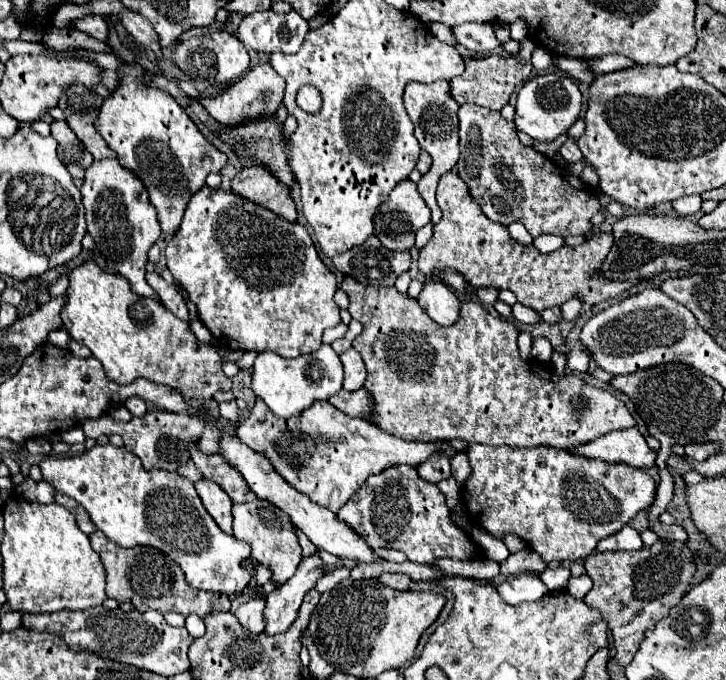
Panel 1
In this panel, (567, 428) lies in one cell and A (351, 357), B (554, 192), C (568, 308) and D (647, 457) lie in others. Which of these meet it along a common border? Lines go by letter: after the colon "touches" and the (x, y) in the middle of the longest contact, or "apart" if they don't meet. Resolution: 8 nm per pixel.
A: touches (363, 363)
B: apart
C: apart
D: touches (603, 435)

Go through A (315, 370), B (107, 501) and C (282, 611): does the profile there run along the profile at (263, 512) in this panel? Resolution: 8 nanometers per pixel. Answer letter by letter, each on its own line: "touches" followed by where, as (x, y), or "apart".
A: apart
B: touches (245, 543)
C: touches (291, 576)

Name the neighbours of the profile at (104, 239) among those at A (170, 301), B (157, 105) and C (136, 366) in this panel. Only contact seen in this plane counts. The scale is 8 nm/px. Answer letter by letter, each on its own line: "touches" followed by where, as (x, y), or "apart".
A: touches (151, 288)
B: touches (145, 189)
C: touches (130, 286)

